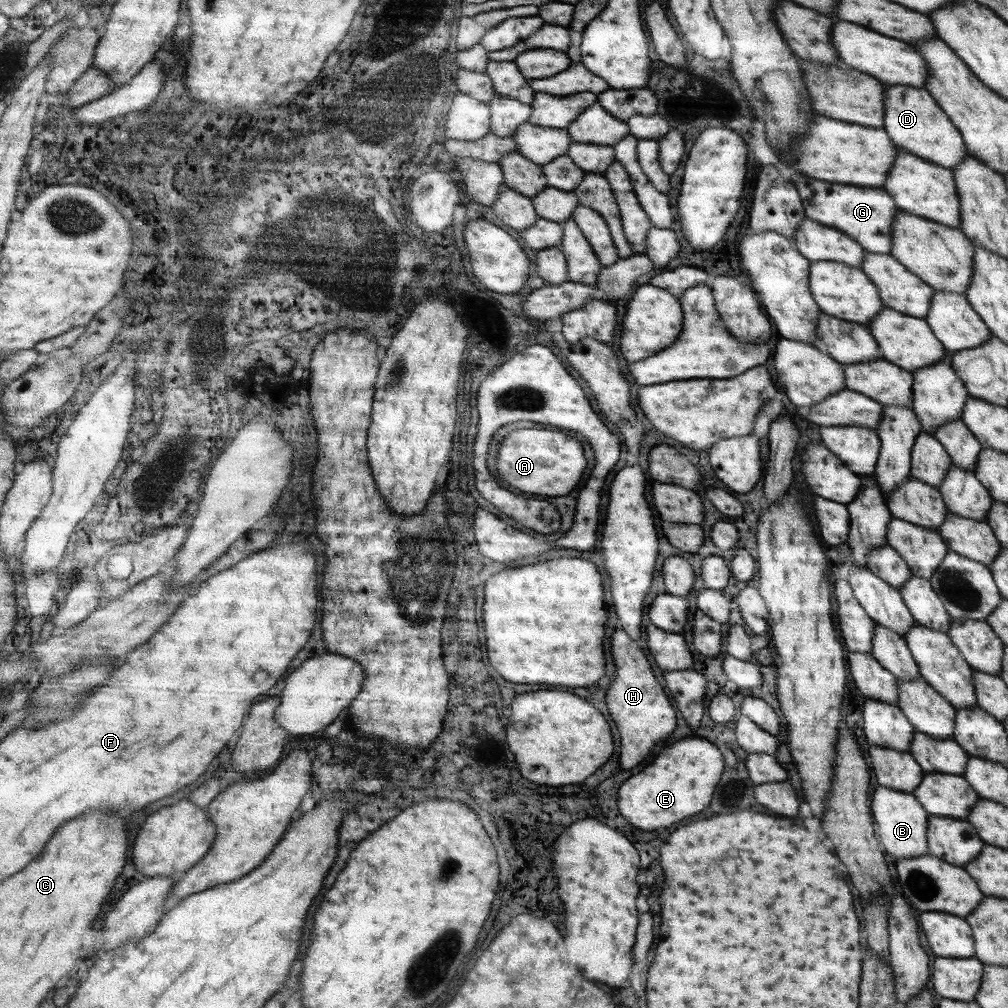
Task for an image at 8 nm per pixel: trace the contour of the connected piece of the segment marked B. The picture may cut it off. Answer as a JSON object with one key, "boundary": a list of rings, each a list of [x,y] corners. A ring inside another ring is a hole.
{"boundary":[[[878,786],[872,796],[872,813],[877,825],[877,836],[881,846],[892,859],[917,858],[928,854],[927,830],[928,813],[915,796],[908,792],[897,792]]]}

